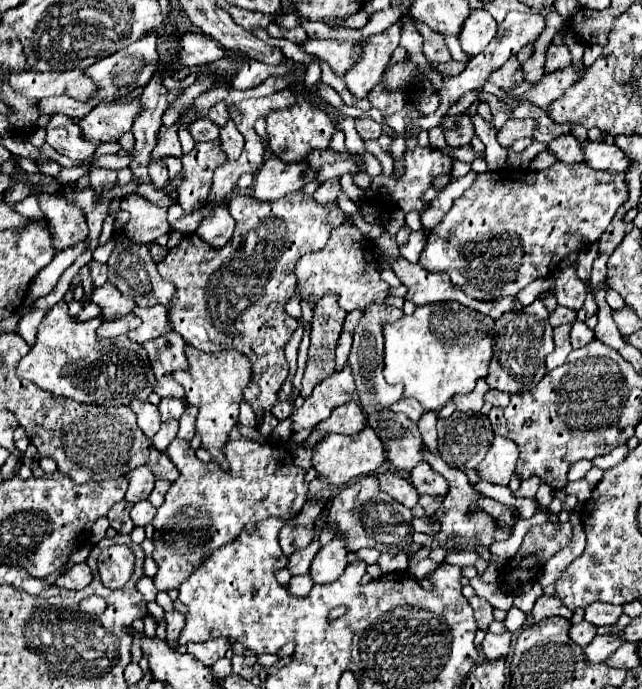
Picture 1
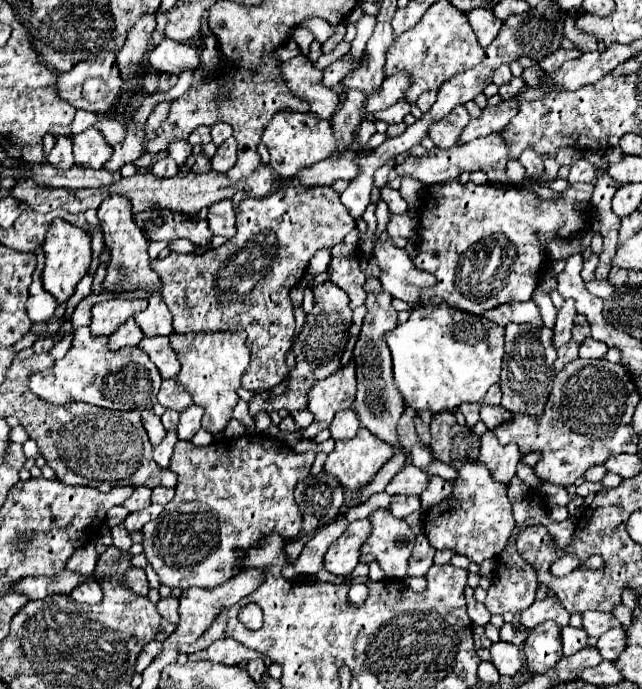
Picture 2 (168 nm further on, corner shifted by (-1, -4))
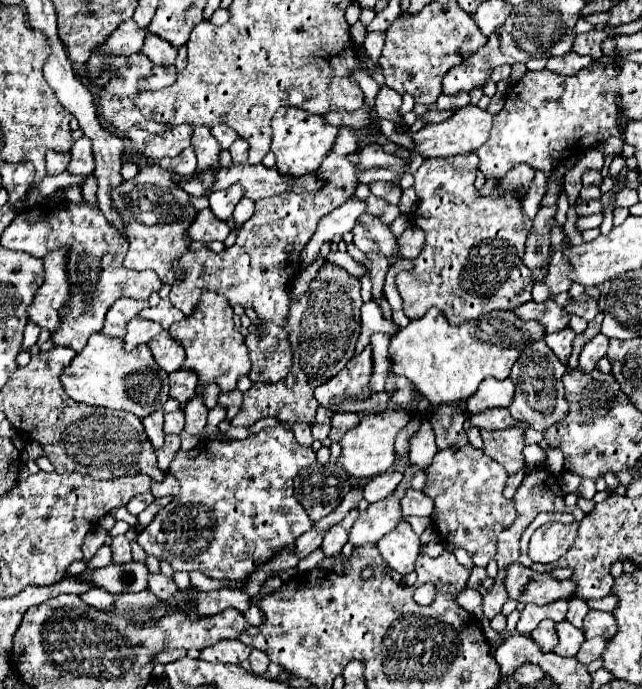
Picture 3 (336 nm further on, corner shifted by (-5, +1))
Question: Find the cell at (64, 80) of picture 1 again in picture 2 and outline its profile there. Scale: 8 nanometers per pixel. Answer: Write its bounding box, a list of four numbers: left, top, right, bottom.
[57,52,121,112]

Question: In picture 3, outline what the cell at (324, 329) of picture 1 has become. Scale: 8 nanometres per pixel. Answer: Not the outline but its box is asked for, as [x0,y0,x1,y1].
[231,263,361,427]

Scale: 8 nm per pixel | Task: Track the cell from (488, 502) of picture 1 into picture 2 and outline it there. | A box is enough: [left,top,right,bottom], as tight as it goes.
[423,462,515,564]

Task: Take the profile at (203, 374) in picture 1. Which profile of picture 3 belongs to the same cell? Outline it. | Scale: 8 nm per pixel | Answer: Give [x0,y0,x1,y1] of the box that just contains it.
[169,293,251,399]

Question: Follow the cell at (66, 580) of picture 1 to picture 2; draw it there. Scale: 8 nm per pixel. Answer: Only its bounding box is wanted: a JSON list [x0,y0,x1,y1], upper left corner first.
[71,582,103,604]

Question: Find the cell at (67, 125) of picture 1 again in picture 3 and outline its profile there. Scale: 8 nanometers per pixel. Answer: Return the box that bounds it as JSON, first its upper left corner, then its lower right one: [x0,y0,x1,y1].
[47,151,71,175]

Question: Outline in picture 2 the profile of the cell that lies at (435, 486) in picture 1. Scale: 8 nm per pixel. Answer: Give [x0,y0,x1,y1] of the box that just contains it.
[385,464,427,494]

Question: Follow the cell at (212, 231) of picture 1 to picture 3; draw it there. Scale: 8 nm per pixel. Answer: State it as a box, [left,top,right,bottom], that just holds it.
[209,187,241,221]

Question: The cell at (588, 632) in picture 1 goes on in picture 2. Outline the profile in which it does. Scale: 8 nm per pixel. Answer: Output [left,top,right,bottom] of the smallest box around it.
[561,628,587,656]

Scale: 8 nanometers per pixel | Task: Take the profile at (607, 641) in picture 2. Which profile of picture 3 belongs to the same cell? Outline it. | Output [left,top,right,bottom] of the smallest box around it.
[577,637,609,665]

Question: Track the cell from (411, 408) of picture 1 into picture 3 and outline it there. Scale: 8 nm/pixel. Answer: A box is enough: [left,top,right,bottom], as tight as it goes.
[409,419,437,467]

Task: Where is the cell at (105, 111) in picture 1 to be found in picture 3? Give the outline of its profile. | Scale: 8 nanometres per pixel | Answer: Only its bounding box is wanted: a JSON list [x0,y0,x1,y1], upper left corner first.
[67,137,95,175]

